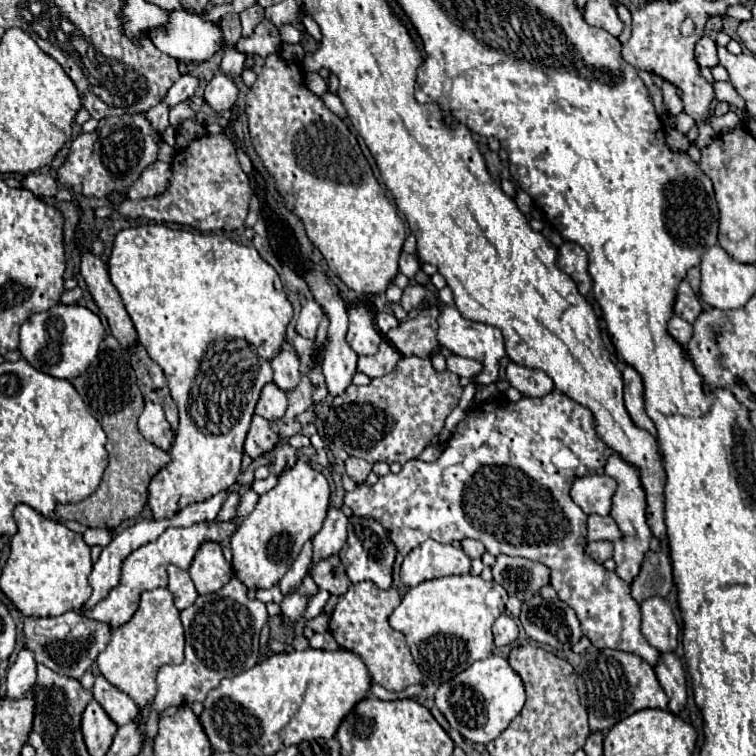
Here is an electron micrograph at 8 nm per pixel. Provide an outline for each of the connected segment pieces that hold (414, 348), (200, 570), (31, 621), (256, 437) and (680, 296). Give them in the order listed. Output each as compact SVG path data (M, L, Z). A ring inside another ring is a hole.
M436 307L424 309L418 317L406 319L396 329L386 333L386 339L404 355L404 357L430 357L436 351L436 317L440 311Z
M204 541L194 555L194 561L188 569L196 591L212 593L218 591L224 583L230 581L230 563L222 555L222 547L216 541Z
M68 611L60 617L24 617L24 637L26 637L26 647L32 649L36 657L36 663L46 665L54 673L80 679L84 671L90 669L90 665L96 661L98 653L106 649L110 641L110 627L80 617L80 613ZM64 627L68 627L66 633Z
M254 415L252 417L252 425L250 431L246 435L246 443L244 443L244 451L252 457L258 459L266 453L270 453L278 443L278 435L272 431L270 421L266 421L264 417Z
M684 279L678 285L678 293L676 293L676 301L674 301L674 315L686 319L688 323L694 323L696 317L700 315L700 311L702 311L700 301L698 301L696 293L692 291L692 287L688 285L688 281Z

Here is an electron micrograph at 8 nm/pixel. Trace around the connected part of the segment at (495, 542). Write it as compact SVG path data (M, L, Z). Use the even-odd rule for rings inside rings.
M552 391L544 399L522 397L516 403L508 401L508 405L490 401L480 409L470 411L468 417L456 425L456 433L436 461L422 463L410 459L404 463L398 475L388 473L378 477L376 485L372 487L360 483L356 491L346 493L344 503L354 511L354 515L368 515L380 521L388 529L390 539L400 555L408 555L426 539L452 543L470 537L482 541L486 551L494 557L500 553L520 555L546 565L550 569L550 585L554 587L558 599L576 611L582 633L592 641L594 647L628 651L640 655L650 665L656 665L658 649L650 647L640 631L640 605L632 601L628 585L614 571L604 569L586 555L588 517L568 495L576 477L596 473L596 469L606 465L610 455L612 451L594 431L592 413L560 391ZM562 447L568 447L576 455L580 465L574 471L560 471L552 463L552 455Z

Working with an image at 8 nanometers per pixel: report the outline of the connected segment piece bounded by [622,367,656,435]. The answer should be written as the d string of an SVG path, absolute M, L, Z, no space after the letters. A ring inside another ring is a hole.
M626 367L622 371L622 375L624 375L624 401L626 401L626 409L632 417L632 421L638 427L656 435L654 423L650 421L650 417L646 415L646 409L644 409L644 383L642 383L640 373L634 367Z

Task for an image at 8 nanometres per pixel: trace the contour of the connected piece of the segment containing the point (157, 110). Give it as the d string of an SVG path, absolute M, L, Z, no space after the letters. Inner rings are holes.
M158 103L156 107L152 107L152 109L148 109L148 111L144 113L144 117L150 121L152 129L156 131L156 135L164 133L164 129L168 127L168 111L170 111L170 109L168 109L164 103Z

